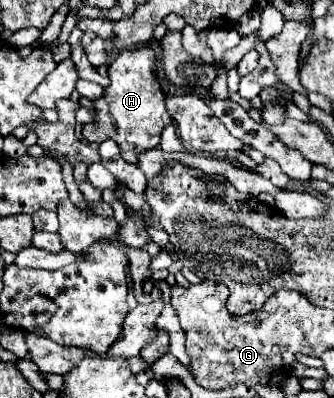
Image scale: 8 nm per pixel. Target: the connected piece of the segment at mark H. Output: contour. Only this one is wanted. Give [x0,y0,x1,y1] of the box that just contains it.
[83,45,171,163]

